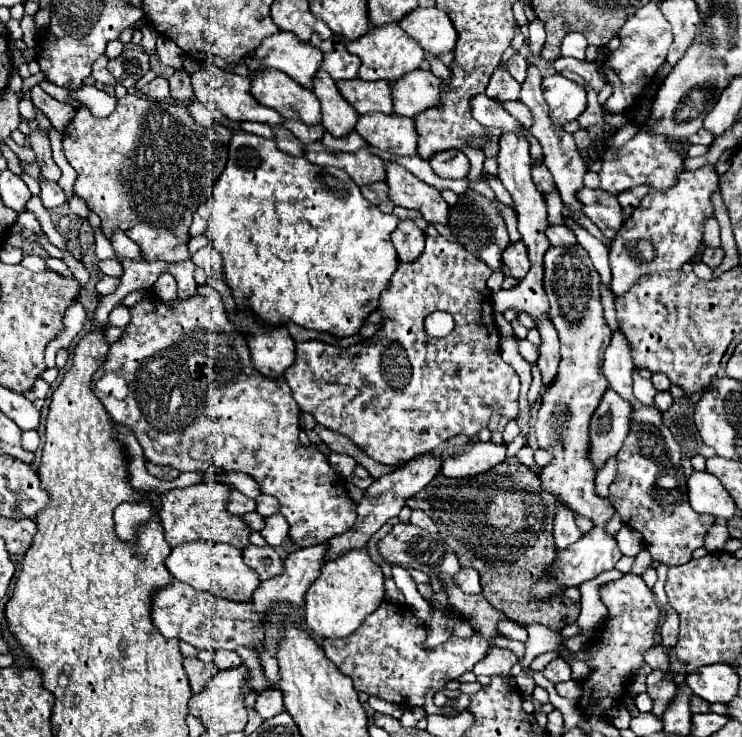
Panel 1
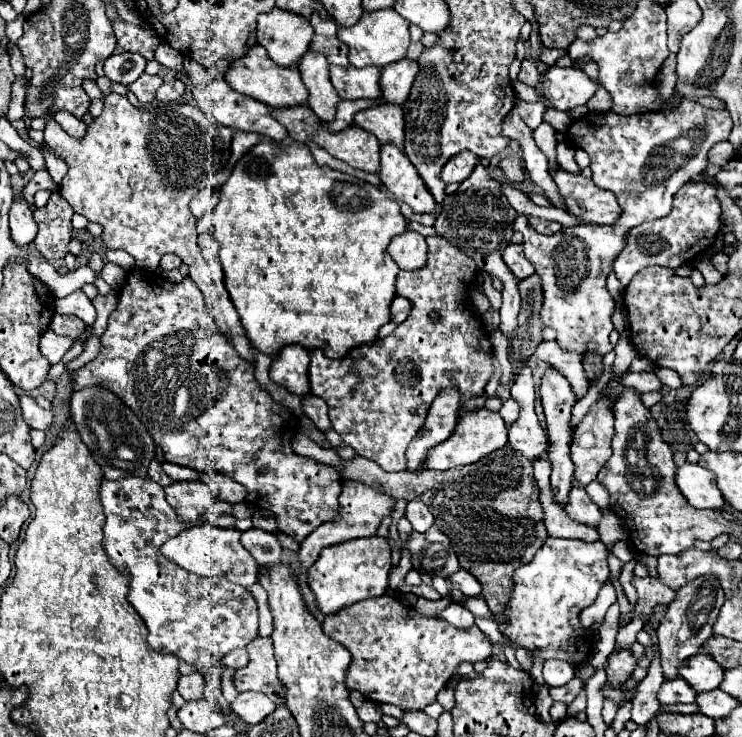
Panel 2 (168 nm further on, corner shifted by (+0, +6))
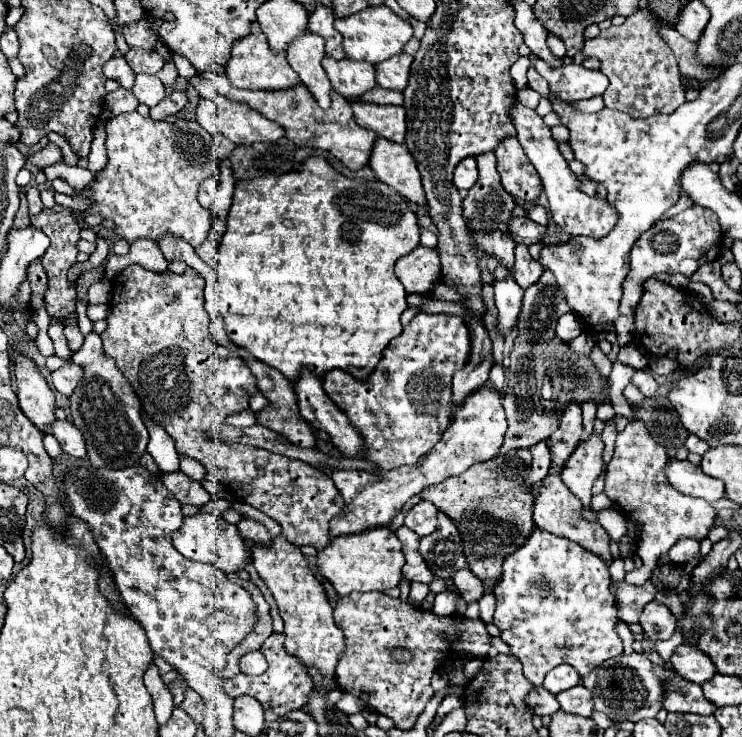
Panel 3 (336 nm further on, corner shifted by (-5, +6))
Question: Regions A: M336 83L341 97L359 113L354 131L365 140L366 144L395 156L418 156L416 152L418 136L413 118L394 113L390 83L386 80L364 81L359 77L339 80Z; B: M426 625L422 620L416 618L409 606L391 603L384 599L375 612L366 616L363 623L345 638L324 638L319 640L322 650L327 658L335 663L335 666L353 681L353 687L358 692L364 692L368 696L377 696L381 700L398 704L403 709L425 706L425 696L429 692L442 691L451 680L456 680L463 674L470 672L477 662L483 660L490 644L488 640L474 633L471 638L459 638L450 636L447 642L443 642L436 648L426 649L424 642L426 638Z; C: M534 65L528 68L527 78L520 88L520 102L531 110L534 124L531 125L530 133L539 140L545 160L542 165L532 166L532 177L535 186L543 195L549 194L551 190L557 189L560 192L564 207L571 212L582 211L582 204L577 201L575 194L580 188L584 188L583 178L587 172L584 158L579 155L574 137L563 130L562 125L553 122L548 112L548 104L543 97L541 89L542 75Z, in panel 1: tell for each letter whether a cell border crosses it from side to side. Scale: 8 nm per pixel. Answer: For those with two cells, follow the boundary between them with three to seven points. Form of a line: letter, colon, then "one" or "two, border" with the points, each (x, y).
A: two, border (393, 113), (366, 111), (359, 114)
B: one
C: two, border (543, 164), (551, 174), (556, 188)

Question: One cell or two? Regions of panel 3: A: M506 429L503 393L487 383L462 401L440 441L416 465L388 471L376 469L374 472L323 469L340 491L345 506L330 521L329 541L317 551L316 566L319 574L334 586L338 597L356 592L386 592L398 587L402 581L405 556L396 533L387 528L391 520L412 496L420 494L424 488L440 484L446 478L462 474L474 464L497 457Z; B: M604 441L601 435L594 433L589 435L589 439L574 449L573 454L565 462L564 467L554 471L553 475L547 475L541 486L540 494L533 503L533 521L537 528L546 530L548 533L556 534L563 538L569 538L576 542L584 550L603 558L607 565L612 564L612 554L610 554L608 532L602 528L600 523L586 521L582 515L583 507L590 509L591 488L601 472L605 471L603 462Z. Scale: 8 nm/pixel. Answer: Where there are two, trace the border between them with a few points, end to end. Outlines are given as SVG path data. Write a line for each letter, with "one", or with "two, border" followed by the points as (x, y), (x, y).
A: two, border (386, 528), (369, 528), (362, 532), (329, 539)
B: two, border (559, 472), (558, 476), (561, 481), (579, 499), (583, 506)

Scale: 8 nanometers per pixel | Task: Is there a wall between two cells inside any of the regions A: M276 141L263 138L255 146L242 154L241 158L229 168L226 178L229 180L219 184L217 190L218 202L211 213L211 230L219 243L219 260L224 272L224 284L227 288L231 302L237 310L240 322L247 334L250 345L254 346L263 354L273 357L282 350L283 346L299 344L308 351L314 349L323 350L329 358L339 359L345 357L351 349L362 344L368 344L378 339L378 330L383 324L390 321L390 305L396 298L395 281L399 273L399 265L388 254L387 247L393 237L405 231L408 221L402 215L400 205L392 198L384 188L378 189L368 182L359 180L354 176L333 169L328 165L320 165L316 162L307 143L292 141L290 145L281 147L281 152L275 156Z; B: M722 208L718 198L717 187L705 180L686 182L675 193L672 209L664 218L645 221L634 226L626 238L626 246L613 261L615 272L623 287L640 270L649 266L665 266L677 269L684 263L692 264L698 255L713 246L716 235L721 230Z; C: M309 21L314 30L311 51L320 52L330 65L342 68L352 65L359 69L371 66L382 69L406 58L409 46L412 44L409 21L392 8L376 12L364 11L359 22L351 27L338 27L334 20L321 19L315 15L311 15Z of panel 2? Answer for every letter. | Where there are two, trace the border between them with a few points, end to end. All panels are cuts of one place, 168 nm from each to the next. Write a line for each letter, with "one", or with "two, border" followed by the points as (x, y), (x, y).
A: one
B: one
C: two, border (338, 27), (336, 35), (347, 46), (347, 57), (350, 64)

